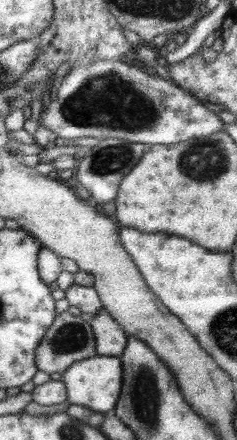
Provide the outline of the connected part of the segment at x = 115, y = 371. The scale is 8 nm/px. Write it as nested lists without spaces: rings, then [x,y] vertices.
[[[99,356],[85,358],[69,366],[62,374],[66,386],[67,400],[70,404],[79,404],[89,410],[112,414],[124,386],[124,367],[117,356]]]

